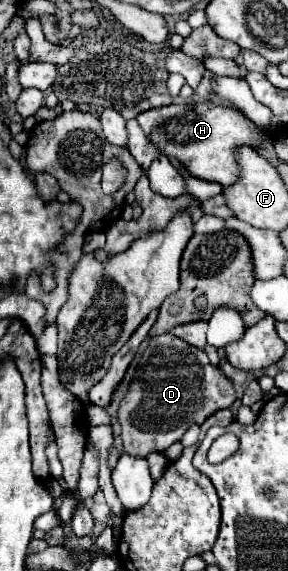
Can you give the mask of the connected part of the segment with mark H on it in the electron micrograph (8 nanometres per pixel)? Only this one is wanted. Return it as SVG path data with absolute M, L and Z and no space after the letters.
M212 103L156 107L140 113L136 119L148 139L162 151L162 155L176 157L192 177L220 185L234 183L238 175L234 149L240 145L252 147L260 143L256 127L242 113Z

